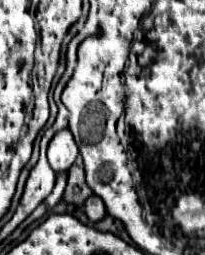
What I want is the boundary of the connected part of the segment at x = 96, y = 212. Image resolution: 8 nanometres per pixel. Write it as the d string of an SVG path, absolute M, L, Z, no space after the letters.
M91 195L91 197L87 199L87 203L85 203L85 213L87 213L87 217L89 217L93 223L101 221L101 219L105 217L105 205L103 205L103 201L101 201L99 197Z

